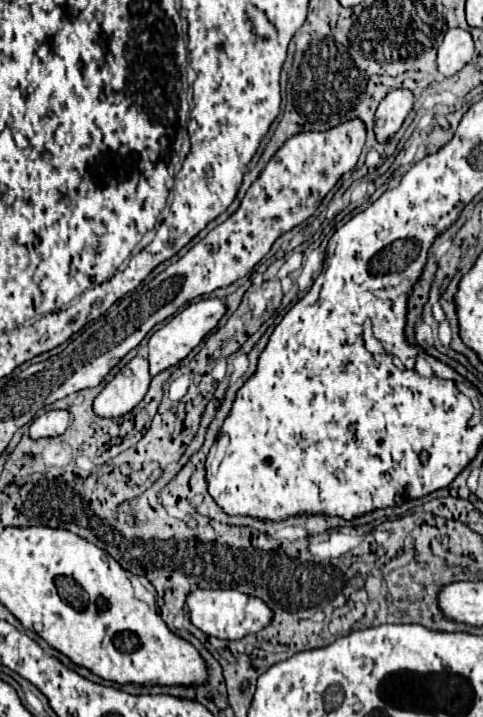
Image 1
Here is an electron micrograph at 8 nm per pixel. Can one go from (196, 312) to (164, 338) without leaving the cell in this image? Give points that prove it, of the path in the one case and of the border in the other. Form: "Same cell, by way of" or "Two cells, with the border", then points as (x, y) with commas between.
Same cell, by way of (181, 333)

